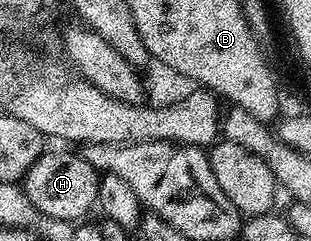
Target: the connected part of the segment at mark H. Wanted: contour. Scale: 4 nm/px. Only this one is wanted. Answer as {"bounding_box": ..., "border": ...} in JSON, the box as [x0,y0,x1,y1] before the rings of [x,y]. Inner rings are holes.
{"bounding_box":[22,150,101,224],"border":[[[45,150],[24,174],[22,190],[32,207],[45,219],[60,219],[71,224],[97,206],[100,197],[101,176],[84,159],[83,154],[71,155],[68,151]]]}

